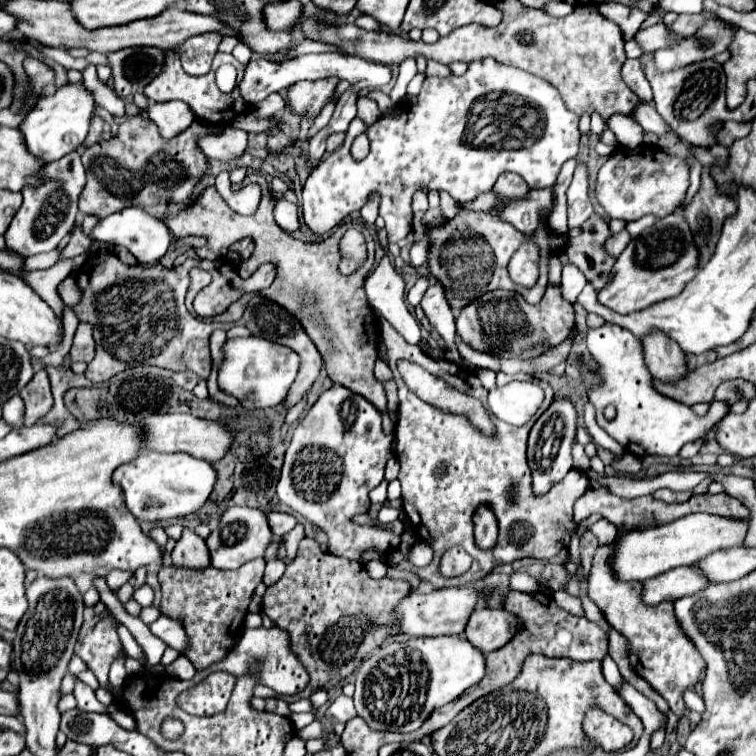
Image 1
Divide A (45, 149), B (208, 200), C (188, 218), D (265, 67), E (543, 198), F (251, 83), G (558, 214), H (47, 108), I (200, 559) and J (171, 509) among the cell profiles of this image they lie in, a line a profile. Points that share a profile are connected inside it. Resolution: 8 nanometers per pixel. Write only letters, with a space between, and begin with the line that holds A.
A H
B C
D F
E
G
I
J

